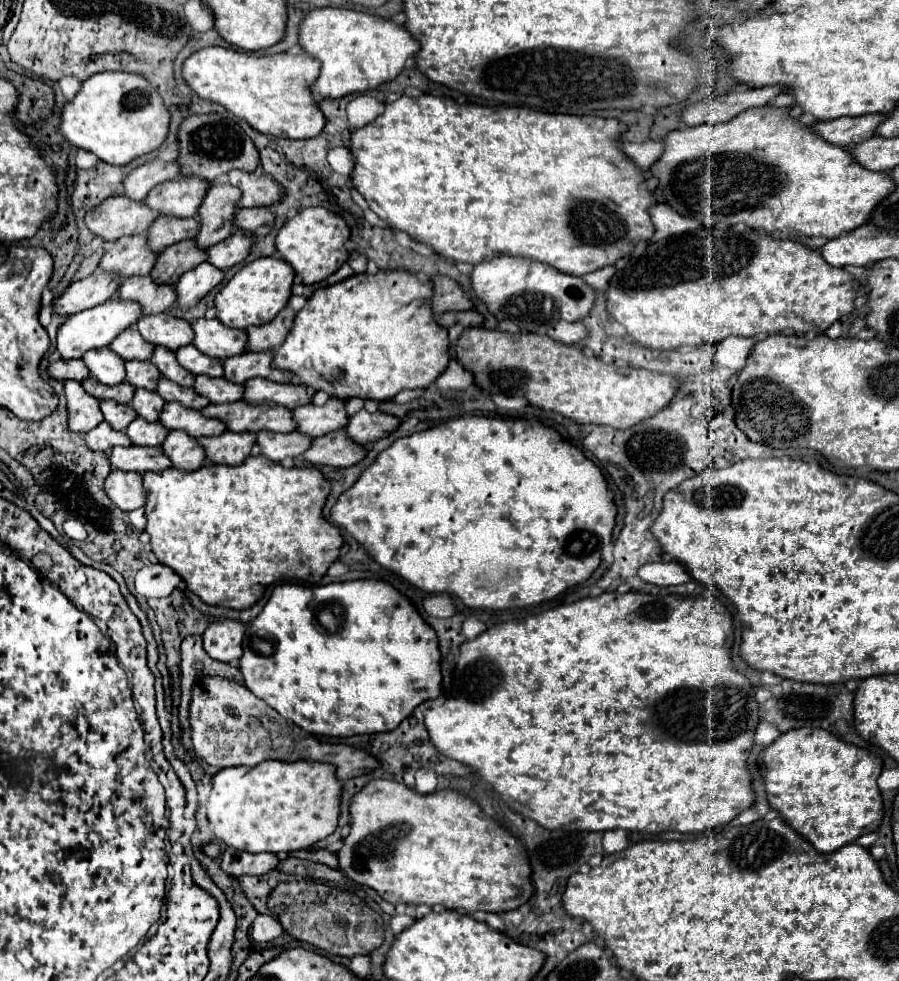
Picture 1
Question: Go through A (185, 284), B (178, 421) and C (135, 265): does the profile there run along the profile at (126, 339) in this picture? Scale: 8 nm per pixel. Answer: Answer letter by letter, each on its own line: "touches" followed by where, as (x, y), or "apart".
A: apart
B: apart
C: apart

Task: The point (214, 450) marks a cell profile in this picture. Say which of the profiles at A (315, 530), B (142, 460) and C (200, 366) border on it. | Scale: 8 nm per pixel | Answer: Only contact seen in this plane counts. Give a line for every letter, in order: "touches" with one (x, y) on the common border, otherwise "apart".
A: touches (231, 464)
B: apart
C: apart

